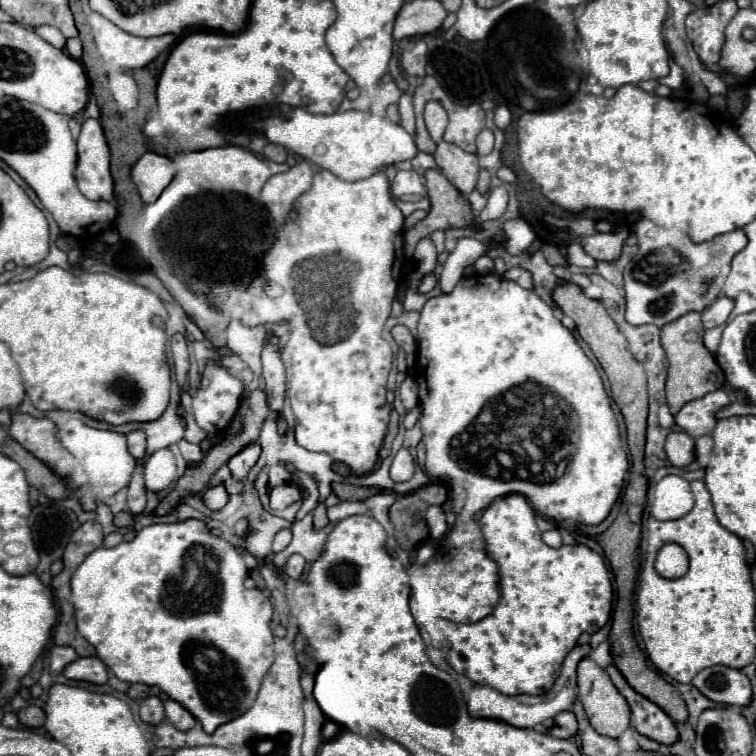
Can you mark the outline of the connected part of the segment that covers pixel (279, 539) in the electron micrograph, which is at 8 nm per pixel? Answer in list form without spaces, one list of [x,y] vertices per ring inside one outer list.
[[[280,530],[274,538],[274,552],[282,552],[292,540],[292,532],[290,530]]]

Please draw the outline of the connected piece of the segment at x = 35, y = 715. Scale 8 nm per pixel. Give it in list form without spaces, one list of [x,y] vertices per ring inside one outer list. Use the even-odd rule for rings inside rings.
[[[28,706],[28,708],[20,710],[16,716],[18,716],[18,720],[23,726],[30,729],[41,727],[44,724],[44,720],[46,720],[44,710],[38,708],[38,706]]]

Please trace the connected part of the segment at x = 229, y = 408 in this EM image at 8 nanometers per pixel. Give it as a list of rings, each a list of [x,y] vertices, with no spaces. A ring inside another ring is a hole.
[[[210,362],[204,370],[200,388],[192,400],[192,412],[200,428],[208,434],[226,430],[238,410],[244,384],[224,368]]]

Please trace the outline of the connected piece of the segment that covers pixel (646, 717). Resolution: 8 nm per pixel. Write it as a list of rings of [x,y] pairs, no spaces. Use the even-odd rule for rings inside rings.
[[[608,664],[606,672],[610,674],[614,686],[620,690],[620,694],[628,700],[628,704],[632,708],[634,728],[642,736],[648,736],[660,744],[674,744],[678,740],[678,732],[676,732],[676,726],[670,720],[670,716],[664,714],[664,710],[658,708],[654,702],[650,702],[648,698],[638,694],[634,688],[630,688],[614,664]]]

